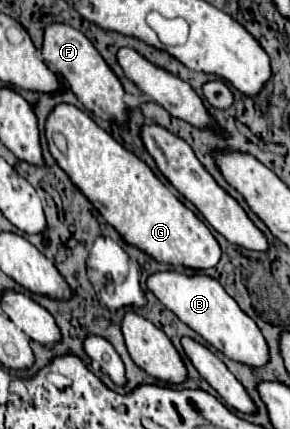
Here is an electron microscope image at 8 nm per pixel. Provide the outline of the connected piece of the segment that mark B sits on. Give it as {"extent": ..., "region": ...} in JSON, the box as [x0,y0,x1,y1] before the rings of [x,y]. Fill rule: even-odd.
{"extent":[146,271,268,367],"region":[[[158,271],[146,279],[146,285],[164,307],[168,307],[182,323],[194,329],[204,341],[222,351],[226,357],[250,367],[262,367],[268,361],[268,345],[258,325],[236,305],[216,279],[204,273],[184,275],[178,271]]]}

